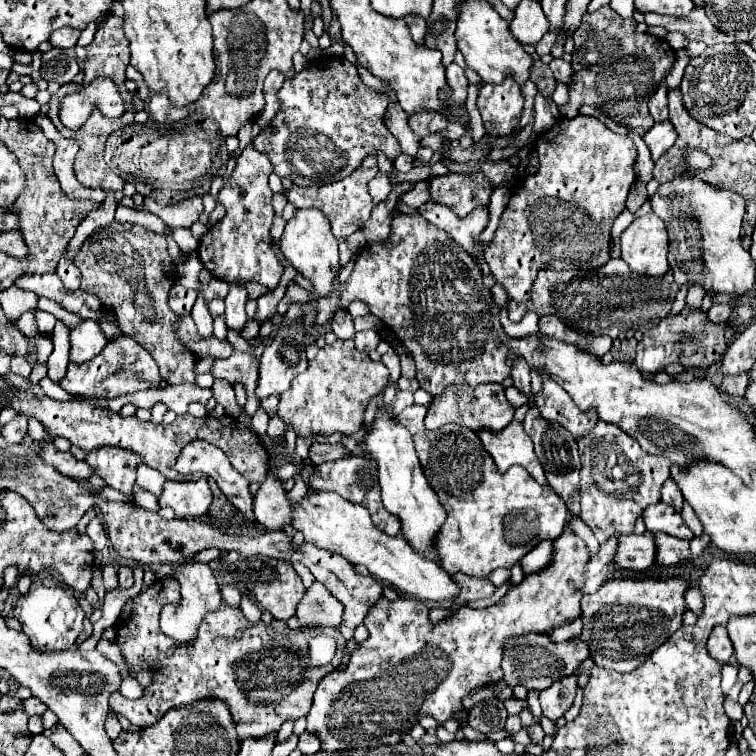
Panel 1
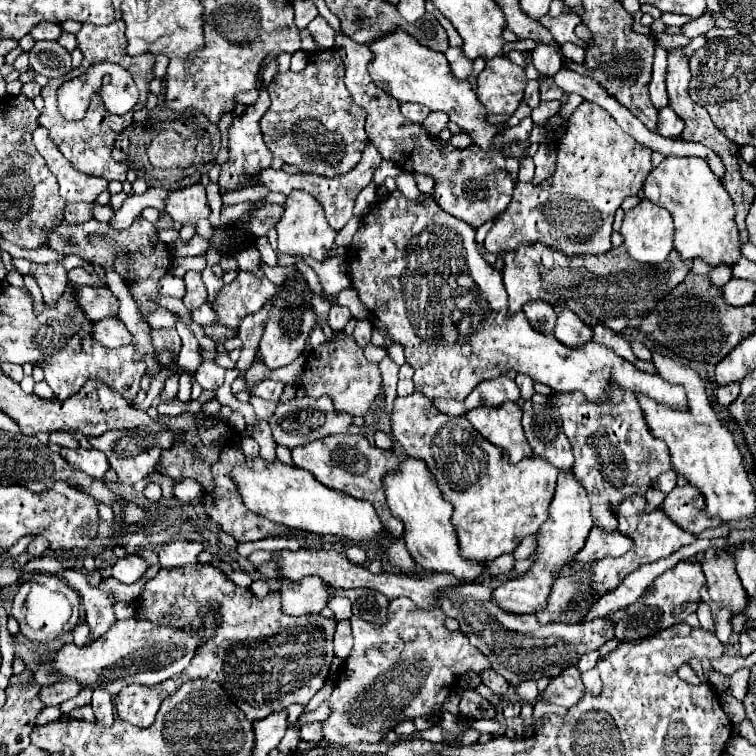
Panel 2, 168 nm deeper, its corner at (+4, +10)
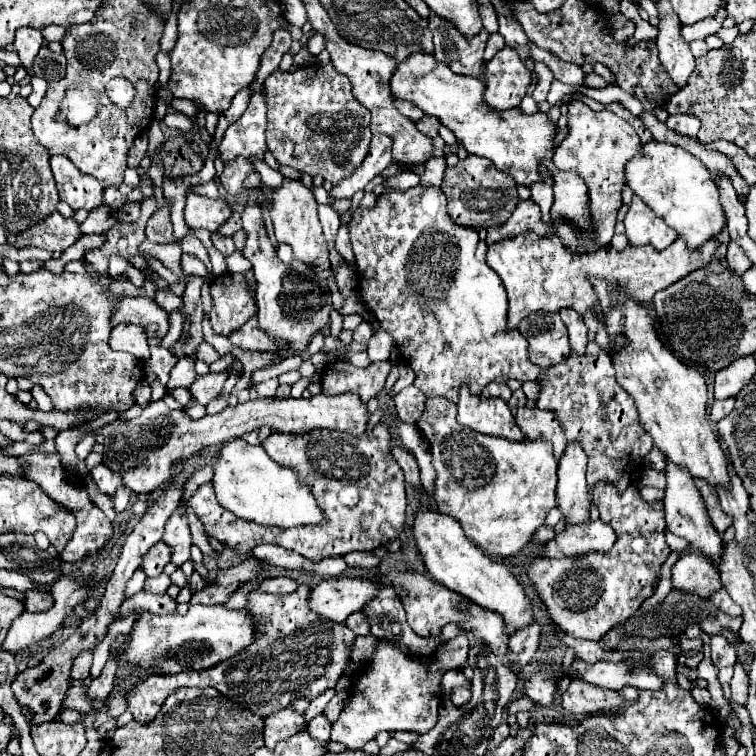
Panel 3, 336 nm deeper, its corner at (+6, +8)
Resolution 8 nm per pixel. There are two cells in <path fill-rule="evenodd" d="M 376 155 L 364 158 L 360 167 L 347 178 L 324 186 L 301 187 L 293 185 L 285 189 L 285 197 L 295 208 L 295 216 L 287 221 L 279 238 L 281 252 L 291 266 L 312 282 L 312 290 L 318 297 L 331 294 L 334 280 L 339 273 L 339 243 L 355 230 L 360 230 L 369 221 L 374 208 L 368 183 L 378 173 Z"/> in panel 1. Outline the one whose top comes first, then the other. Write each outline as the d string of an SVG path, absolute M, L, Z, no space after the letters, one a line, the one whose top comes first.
M369 155L364 158L360 167L343 180L324 186L301 187L293 185L290 189L285 189L284 194L288 202L291 202L295 208L316 208L320 210L324 217L328 218L332 233L339 240L344 240L355 230L362 229L364 224L369 221L374 208L374 201L370 196L368 183L376 176L379 171L378 168L376 155Z
M316 208L297 210L295 216L287 221L282 237L279 238L281 252L291 266L304 278L312 282L312 290L318 297L331 294L334 280L339 273L339 238L332 233L328 218Z

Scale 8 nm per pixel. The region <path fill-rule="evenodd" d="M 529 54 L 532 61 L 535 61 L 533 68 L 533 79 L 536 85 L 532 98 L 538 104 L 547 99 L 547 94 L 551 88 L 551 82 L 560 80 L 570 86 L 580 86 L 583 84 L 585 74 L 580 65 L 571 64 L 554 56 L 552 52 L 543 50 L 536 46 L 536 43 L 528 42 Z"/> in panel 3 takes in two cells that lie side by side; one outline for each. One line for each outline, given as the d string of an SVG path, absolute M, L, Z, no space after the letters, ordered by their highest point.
M528 42L529 54L532 61L543 62L547 68L550 68L553 73L554 79L560 80L564 84L570 86L580 86L583 84L585 74L581 70L580 65L571 64L554 56L552 52L543 50L536 46L536 43Z
M535 61L533 68L533 79L535 79L536 85L534 86L534 92L532 92L531 96L536 103L540 104L540 102L546 101L546 96L551 88L551 82L555 79L550 68L547 68L543 62L537 61Z

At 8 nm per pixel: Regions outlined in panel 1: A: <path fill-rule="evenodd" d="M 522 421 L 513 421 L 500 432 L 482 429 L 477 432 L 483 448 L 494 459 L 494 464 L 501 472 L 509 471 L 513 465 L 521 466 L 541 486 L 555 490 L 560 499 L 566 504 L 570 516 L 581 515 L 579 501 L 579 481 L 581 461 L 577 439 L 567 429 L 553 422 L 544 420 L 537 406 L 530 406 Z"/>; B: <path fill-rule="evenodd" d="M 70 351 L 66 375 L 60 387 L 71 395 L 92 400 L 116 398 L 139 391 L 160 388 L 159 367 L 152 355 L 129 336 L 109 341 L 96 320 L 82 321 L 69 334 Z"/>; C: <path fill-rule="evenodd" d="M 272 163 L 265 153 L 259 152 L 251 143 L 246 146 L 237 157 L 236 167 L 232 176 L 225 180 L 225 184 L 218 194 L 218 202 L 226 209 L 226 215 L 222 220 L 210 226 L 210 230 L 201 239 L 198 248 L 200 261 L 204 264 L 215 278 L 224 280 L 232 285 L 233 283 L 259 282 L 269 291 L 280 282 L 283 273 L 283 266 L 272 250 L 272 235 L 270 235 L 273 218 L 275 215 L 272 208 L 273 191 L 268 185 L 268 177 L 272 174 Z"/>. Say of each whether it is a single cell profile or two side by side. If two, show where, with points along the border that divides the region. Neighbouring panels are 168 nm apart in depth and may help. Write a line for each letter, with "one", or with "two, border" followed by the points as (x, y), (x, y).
A: two, border (521, 421), (524, 432), (532, 442), (535, 456), (543, 468), (549, 486)
B: two, border (109, 341), (94, 357), (81, 363), (69, 363)
C: one

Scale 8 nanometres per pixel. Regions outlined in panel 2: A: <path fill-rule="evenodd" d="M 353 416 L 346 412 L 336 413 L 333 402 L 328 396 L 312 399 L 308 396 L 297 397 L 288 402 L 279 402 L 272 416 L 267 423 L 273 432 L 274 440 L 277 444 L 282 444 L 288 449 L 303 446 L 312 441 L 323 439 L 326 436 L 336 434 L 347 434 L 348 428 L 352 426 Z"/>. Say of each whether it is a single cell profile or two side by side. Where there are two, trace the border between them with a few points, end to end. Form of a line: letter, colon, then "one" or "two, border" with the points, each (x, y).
A: one

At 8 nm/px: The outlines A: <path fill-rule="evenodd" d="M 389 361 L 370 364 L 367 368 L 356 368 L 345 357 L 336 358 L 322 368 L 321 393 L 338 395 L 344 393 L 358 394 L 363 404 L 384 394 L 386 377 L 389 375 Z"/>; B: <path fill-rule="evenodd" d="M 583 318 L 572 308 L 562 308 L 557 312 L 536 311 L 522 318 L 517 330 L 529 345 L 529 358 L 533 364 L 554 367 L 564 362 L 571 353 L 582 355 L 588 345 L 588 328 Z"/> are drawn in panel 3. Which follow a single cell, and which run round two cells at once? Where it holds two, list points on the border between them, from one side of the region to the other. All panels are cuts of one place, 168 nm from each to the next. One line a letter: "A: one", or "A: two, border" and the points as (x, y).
A: one
B: two, border (559, 312), (561, 321), (568, 334), (571, 352)

